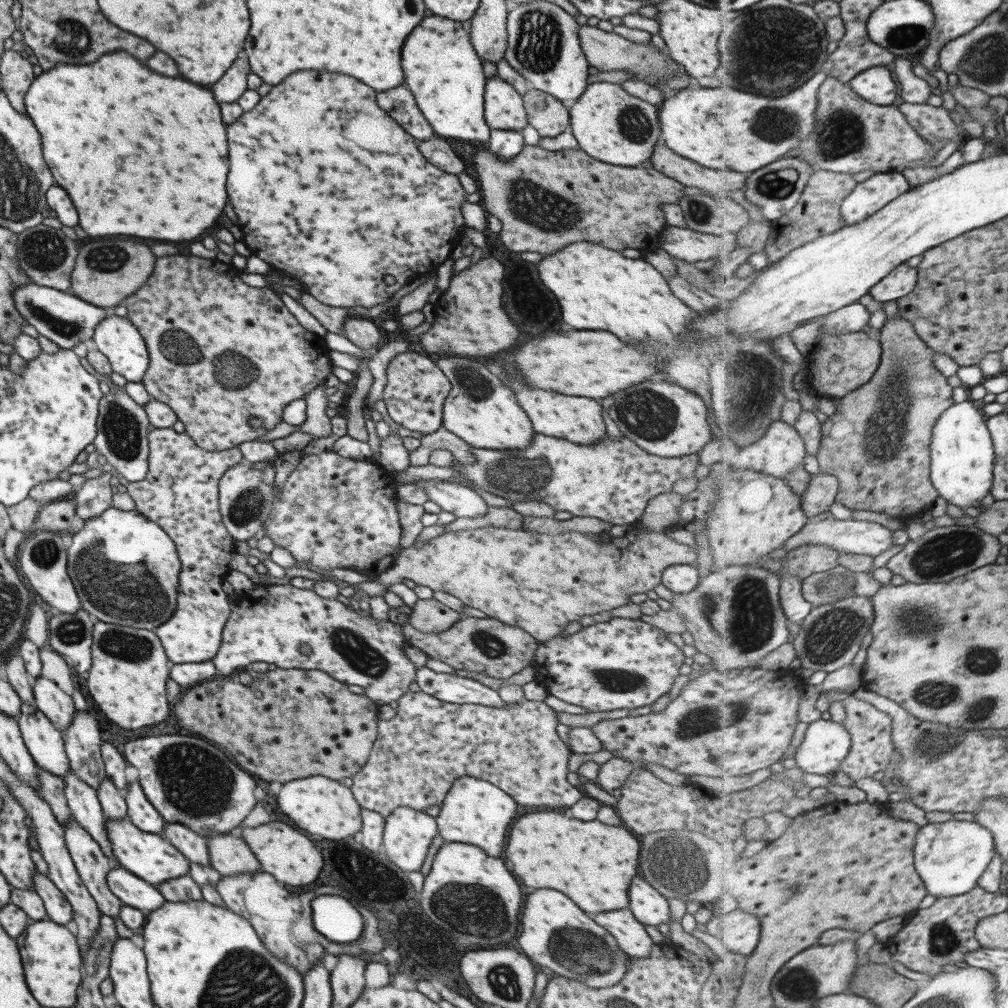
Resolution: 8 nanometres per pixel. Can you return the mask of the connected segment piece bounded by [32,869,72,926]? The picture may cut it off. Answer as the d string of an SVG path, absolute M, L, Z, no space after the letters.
M36 869L32 874L32 886L37 896L42 900L49 921L65 925L72 918L72 908L61 894L61 891L49 880L49 877L40 874Z

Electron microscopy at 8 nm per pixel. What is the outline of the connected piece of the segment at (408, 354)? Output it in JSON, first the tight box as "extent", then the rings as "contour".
{"extent":[382,350,449,435],"contour":[[[406,350],[397,353],[386,367],[386,384],[382,391],[387,416],[401,427],[422,435],[431,434],[442,426],[442,404],[449,394],[447,377],[429,357]]]}

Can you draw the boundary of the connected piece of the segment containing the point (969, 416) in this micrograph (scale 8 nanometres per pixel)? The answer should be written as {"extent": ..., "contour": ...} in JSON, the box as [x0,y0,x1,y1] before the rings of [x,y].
{"extent":[930,400,996,509],"contour":[[[972,400],[956,402],[939,417],[934,426],[930,451],[930,479],[947,502],[963,509],[976,507],[989,491],[991,493],[996,465],[994,437],[988,427],[986,413],[979,410]]]}

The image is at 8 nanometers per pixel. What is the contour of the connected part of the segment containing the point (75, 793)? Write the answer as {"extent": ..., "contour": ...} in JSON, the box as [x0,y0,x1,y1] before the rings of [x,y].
{"extent":[62,768,119,868],"contour":[[[70,768],[62,776],[62,780],[65,787],[63,795],[70,810],[70,816],[97,842],[102,853],[110,860],[111,868],[119,867],[108,843],[104,829],[106,818],[96,797],[96,790],[89,788],[90,786],[85,784]]]}

